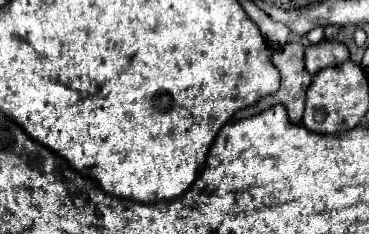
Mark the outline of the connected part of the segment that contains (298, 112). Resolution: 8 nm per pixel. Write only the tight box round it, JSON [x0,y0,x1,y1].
[247,43,311,123]

